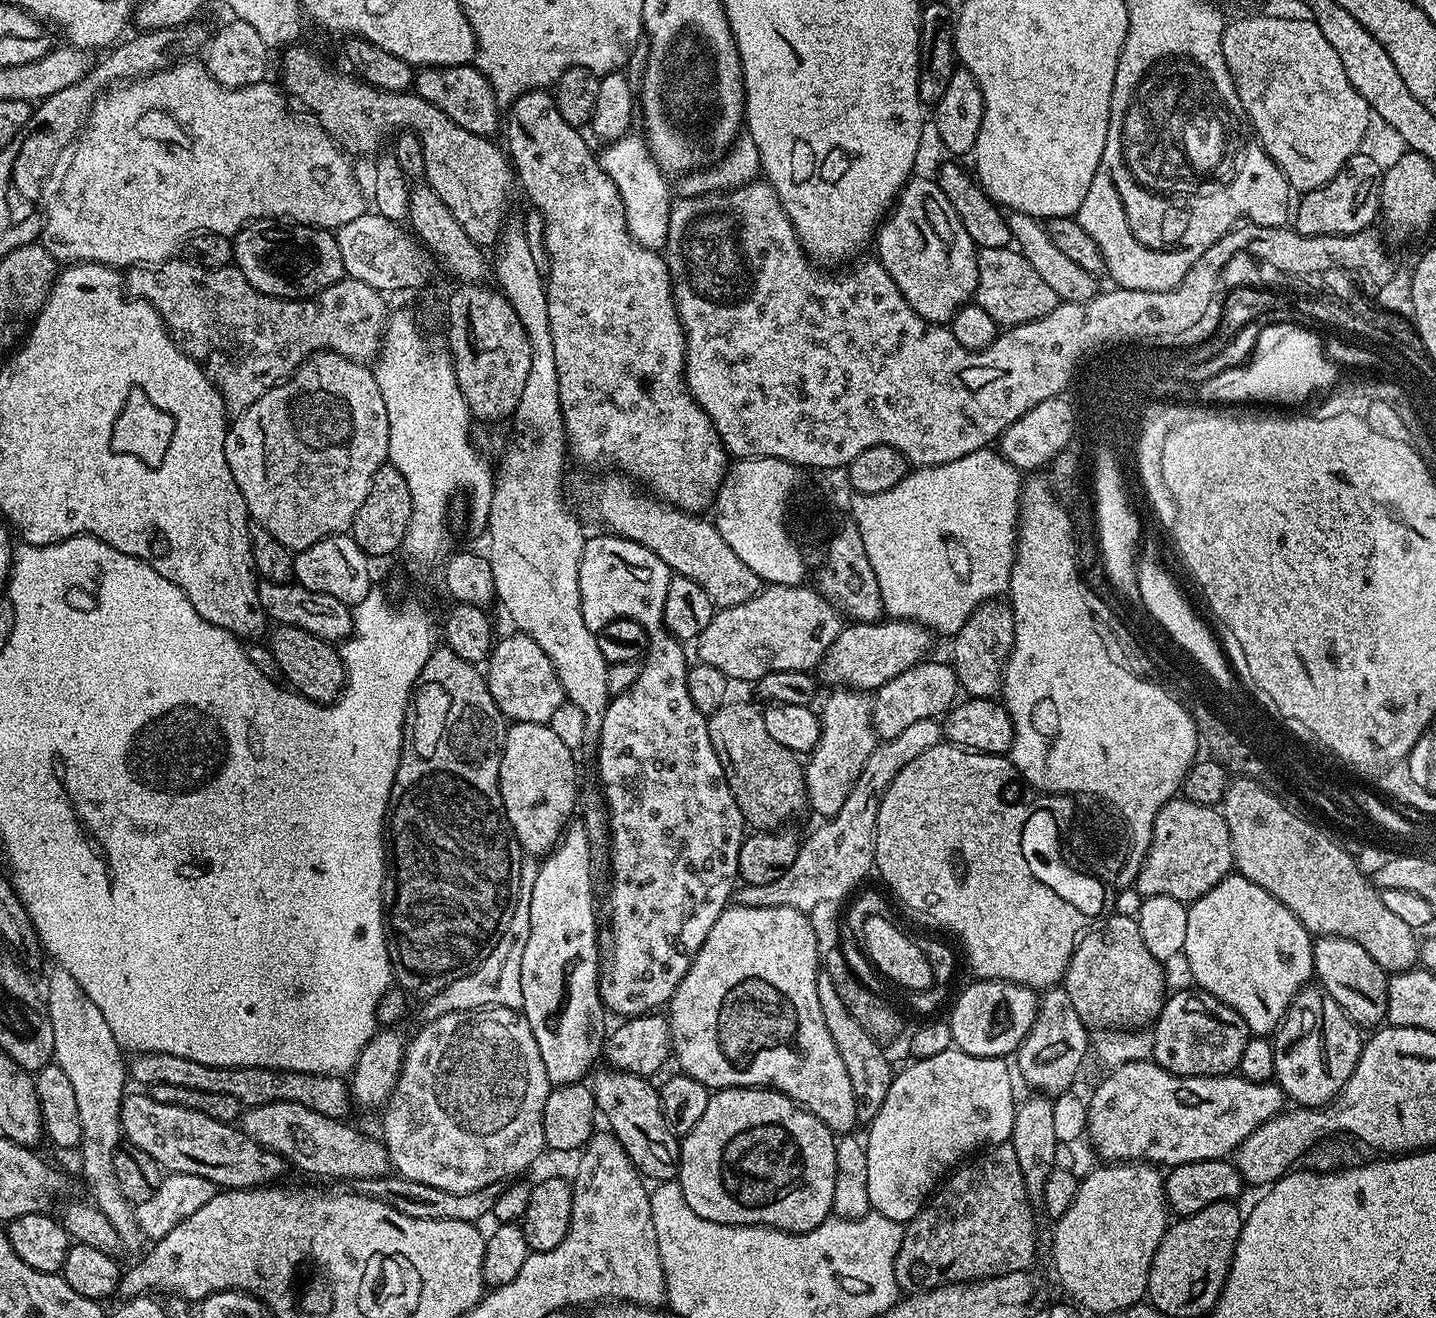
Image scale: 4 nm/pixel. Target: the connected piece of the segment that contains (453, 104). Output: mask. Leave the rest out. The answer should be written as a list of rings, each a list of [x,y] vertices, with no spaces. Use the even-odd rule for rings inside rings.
[[[460,64],[456,68],[420,68],[414,76],[414,92],[419,99],[438,106],[446,118],[458,122],[462,130],[470,130],[479,136],[495,137],[496,127],[502,124],[502,108],[496,102],[488,79],[472,64]]]

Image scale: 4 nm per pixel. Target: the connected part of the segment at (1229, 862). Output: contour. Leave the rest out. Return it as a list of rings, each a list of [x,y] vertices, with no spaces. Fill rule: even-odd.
[[[1173,798],[1158,810],[1158,818],[1152,823],[1152,841],[1148,847],[1148,855],[1140,865],[1140,873],[1136,876],[1134,888],[1141,897],[1169,896],[1185,902],[1197,900],[1206,894],[1218,882],[1233,871],[1232,843],[1228,823],[1224,821],[1223,811],[1211,804],[1195,804],[1193,800]]]

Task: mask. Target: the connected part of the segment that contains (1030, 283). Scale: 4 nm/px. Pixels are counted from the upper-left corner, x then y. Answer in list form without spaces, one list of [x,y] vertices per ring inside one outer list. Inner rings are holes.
[[[986,247],[977,251],[979,282],[974,293],[974,302],[986,310],[1002,328],[1044,317],[1052,313],[1060,303],[1056,292],[1047,285],[1025,256],[1011,247]]]

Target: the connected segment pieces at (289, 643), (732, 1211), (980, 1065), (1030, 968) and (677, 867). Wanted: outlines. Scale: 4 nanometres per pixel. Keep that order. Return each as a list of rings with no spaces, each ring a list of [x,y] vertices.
[[[276,624],[272,637],[268,640],[268,648],[272,651],[272,660],[280,667],[280,672],[289,680],[291,687],[306,700],[314,704],[331,704],[341,695],[344,686],[344,664],[340,660],[339,651],[329,641],[318,638],[298,626]]]
[[[721,1088],[713,1091],[706,1102],[706,1111],[698,1118],[698,1126],[690,1130],[680,1140],[680,1171],[678,1183],[686,1198],[686,1206],[698,1214],[698,1218],[715,1224],[735,1224],[737,1226],[767,1226],[779,1228],[781,1232],[809,1232],[818,1227],[823,1220],[833,1215],[834,1178],[836,1177],[836,1141],[837,1137],[818,1117],[810,1114],[789,1096],[773,1089],[762,1088]]]
[[[951,1046],[946,1050],[942,1050],[941,1053],[934,1054],[933,1057],[913,1059],[910,1064],[912,1065],[909,1068],[904,1068],[901,1072],[899,1069],[893,1075],[890,1094],[886,1094],[886,1102],[882,1102],[878,1114],[866,1128],[866,1132],[868,1132],[868,1136],[866,1135],[866,1174],[868,1175],[866,1178],[866,1190],[870,1194],[871,1211],[882,1214],[902,1226],[907,1225],[908,1221],[913,1220],[920,1213],[920,1209],[924,1207],[926,1201],[933,1195],[938,1181],[949,1169],[959,1165],[965,1158],[971,1157],[973,1153],[983,1149],[985,1146],[1011,1141],[1012,1127],[1014,1126],[1014,1118],[1016,1117],[1016,1105],[1018,1103],[1018,1096],[1012,1093],[1012,1076],[1008,1073],[1008,1068],[1004,1065],[1007,1063],[1003,1059],[994,1056],[966,1054],[961,1048]]]
[[[941,742],[931,746],[928,750],[923,750],[918,758],[902,766],[902,770],[899,770],[897,776],[890,782],[889,789],[886,790],[881,800],[876,826],[874,868],[877,873],[880,871],[881,878],[892,887],[893,894],[906,907],[913,908],[914,911],[921,912],[924,916],[929,916],[934,923],[941,924],[942,927],[949,928],[954,935],[960,936],[960,944],[964,947],[965,954],[968,955],[968,964],[977,972],[975,975],[979,979],[1007,980],[1010,984],[1024,984],[1033,990],[1047,990],[1063,981],[1064,971],[1068,969],[1068,963],[1076,949],[1076,941],[1084,935],[1088,925],[1080,919],[1081,912],[1076,912],[1076,907],[1068,908],[1064,900],[1056,900],[1056,896],[1048,892],[1049,887],[1042,886],[1041,882],[1032,880],[1032,876],[1028,876],[1028,865],[1026,859],[1020,860],[1019,848],[1020,821],[1023,819],[1020,814],[1024,809],[1002,806],[1000,800],[996,800],[996,796],[990,794],[994,790],[990,782],[1007,782],[1011,785],[1013,780],[1014,769],[1007,755],[992,756],[988,752],[974,752],[947,742]]]
[[[603,534],[604,536],[589,535],[584,541],[580,569],[578,570],[578,590],[580,591],[580,605],[582,606],[582,618],[586,626],[596,632],[606,622],[618,618],[630,618],[638,622],[646,630],[648,635],[648,650],[640,664],[640,673],[630,686],[620,696],[609,699],[608,709],[604,711],[604,721],[600,727],[598,745],[600,749],[596,752],[596,772],[604,783],[604,796],[602,803],[608,813],[608,830],[610,833],[610,845],[612,844],[612,881],[608,884],[608,944],[606,948],[606,959],[602,964],[602,975],[600,978],[600,999],[609,1013],[612,1012],[616,1018],[631,1018],[651,1013],[659,1006],[667,1005],[676,993],[676,987],[682,982],[686,970],[690,970],[692,959],[698,954],[702,942],[706,942],[706,934],[718,922],[718,918],[729,907],[732,899],[732,891],[738,884],[740,867],[738,856],[740,848],[744,844],[746,825],[742,810],[738,810],[738,802],[734,802],[734,794],[728,785],[728,779],[724,773],[722,762],[710,742],[708,733],[708,721],[696,709],[694,702],[690,702],[690,690],[688,689],[689,661],[684,661],[685,645],[676,637],[671,636],[668,629],[664,627],[664,607],[666,606],[666,594],[674,575],[671,568],[658,558],[646,546],[642,546],[633,540],[627,540],[624,536]]]

